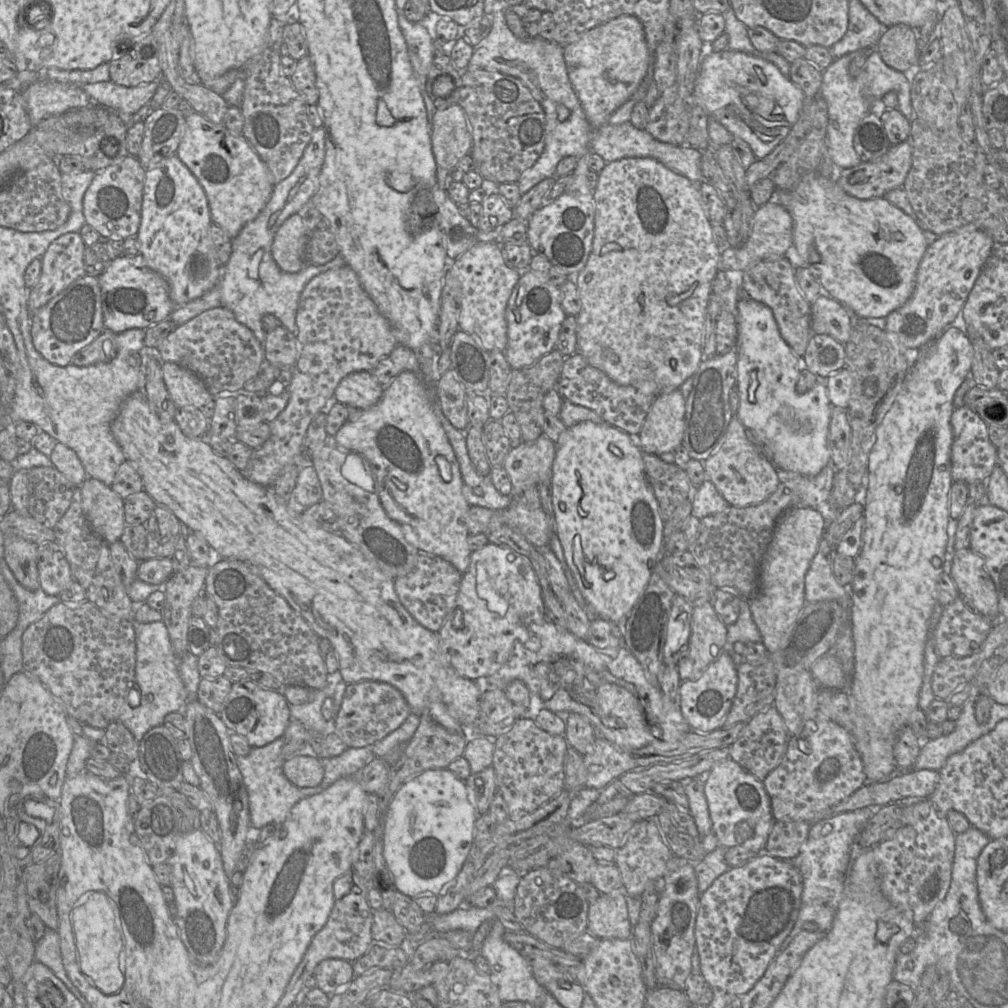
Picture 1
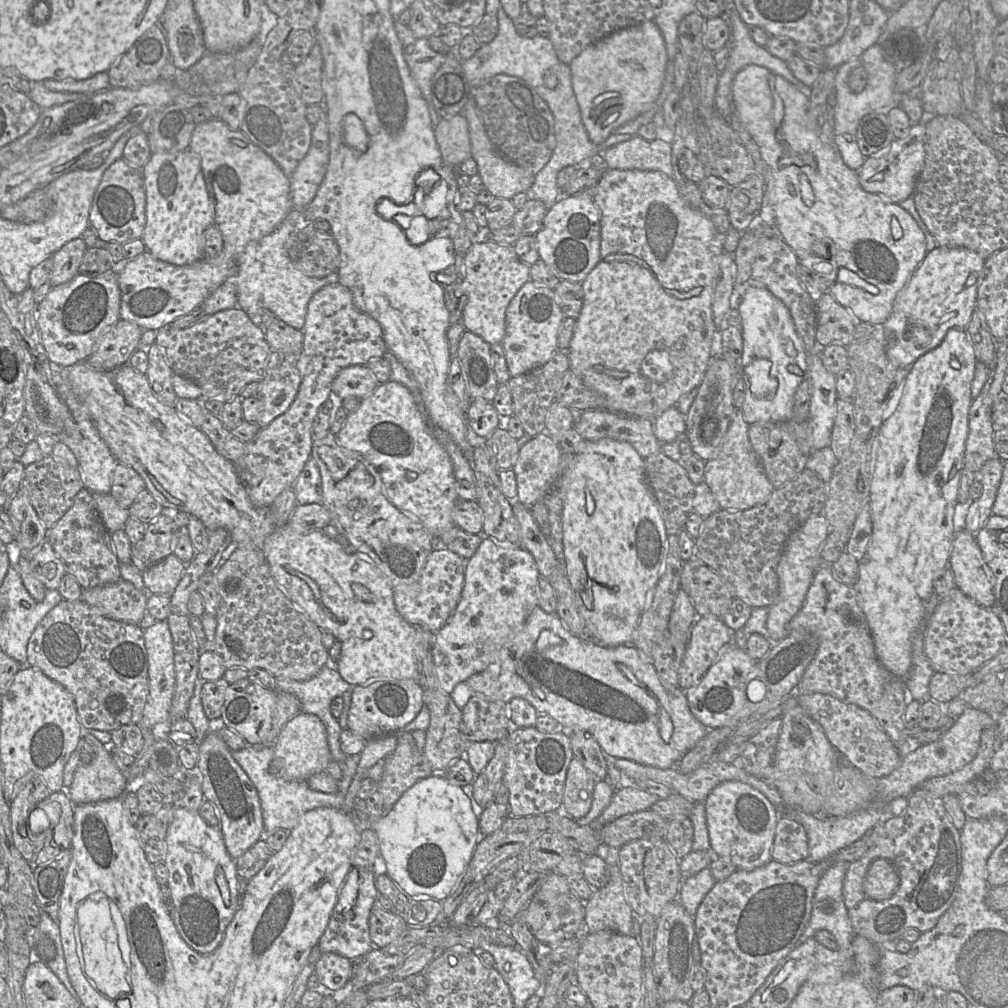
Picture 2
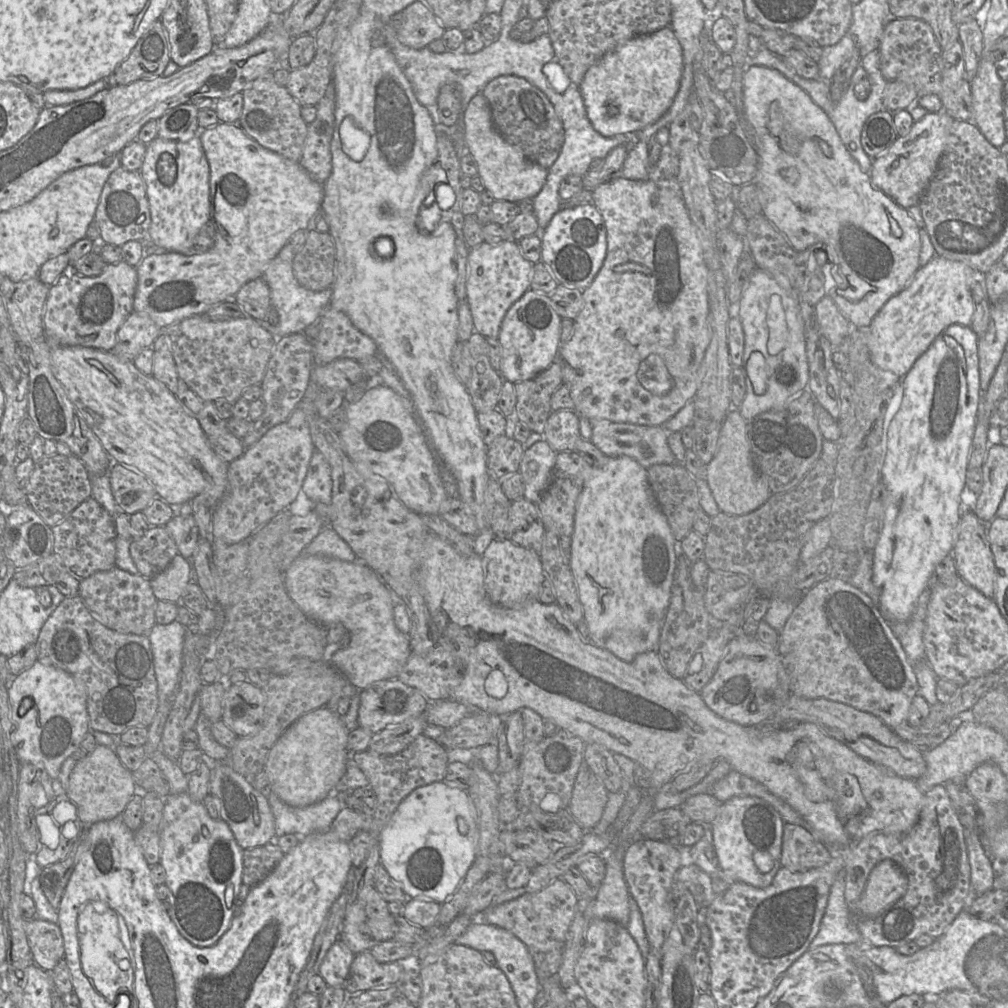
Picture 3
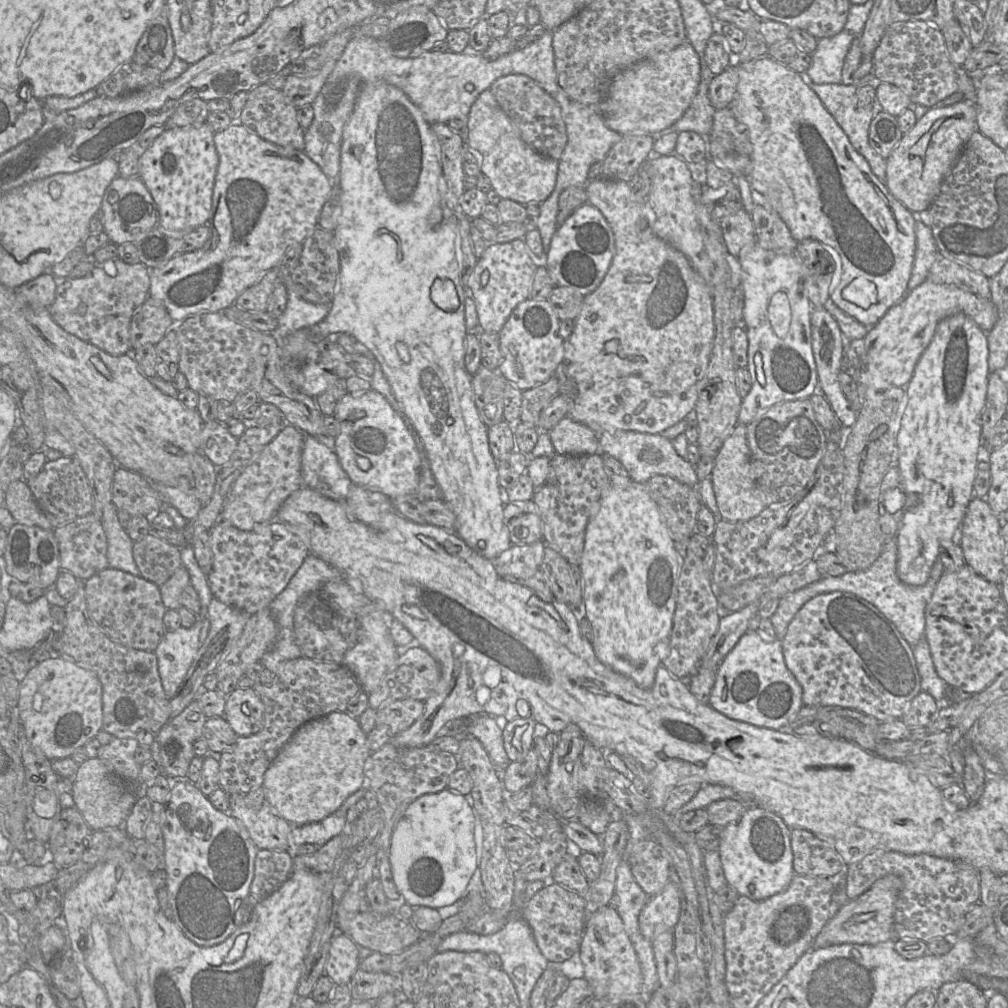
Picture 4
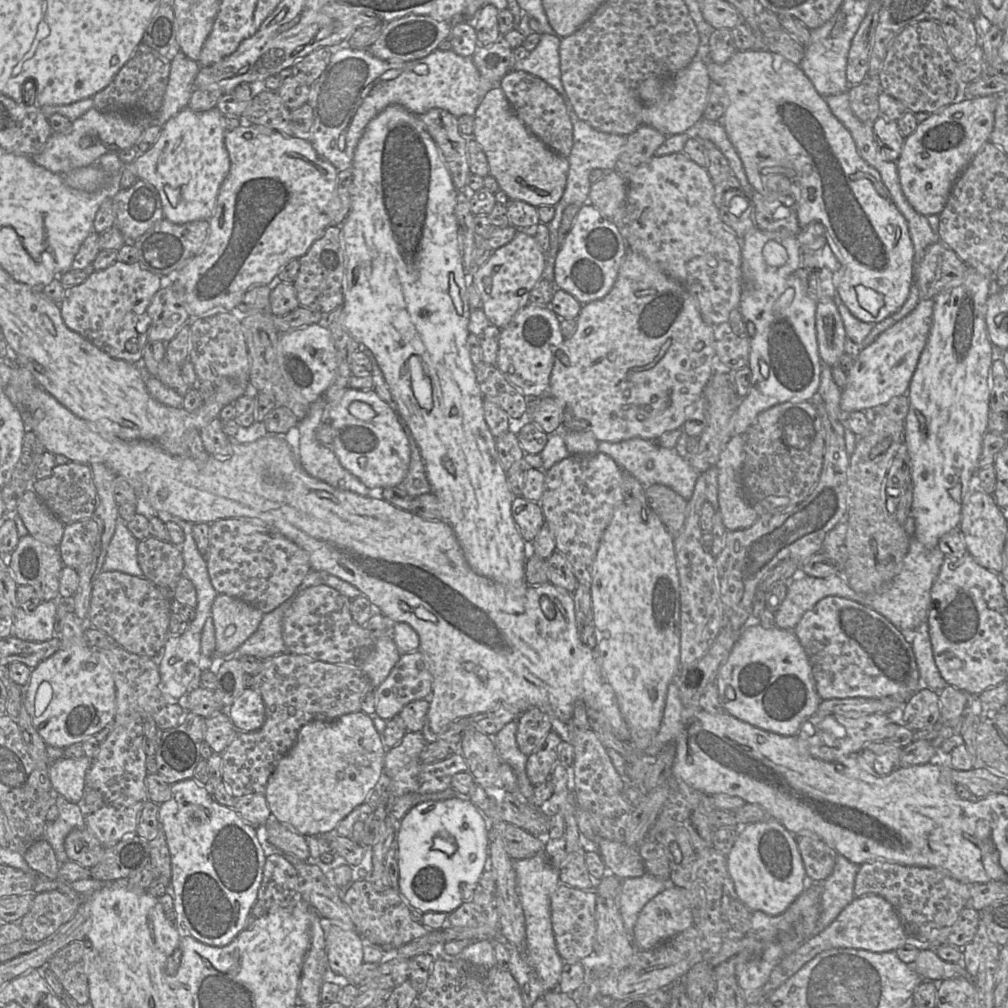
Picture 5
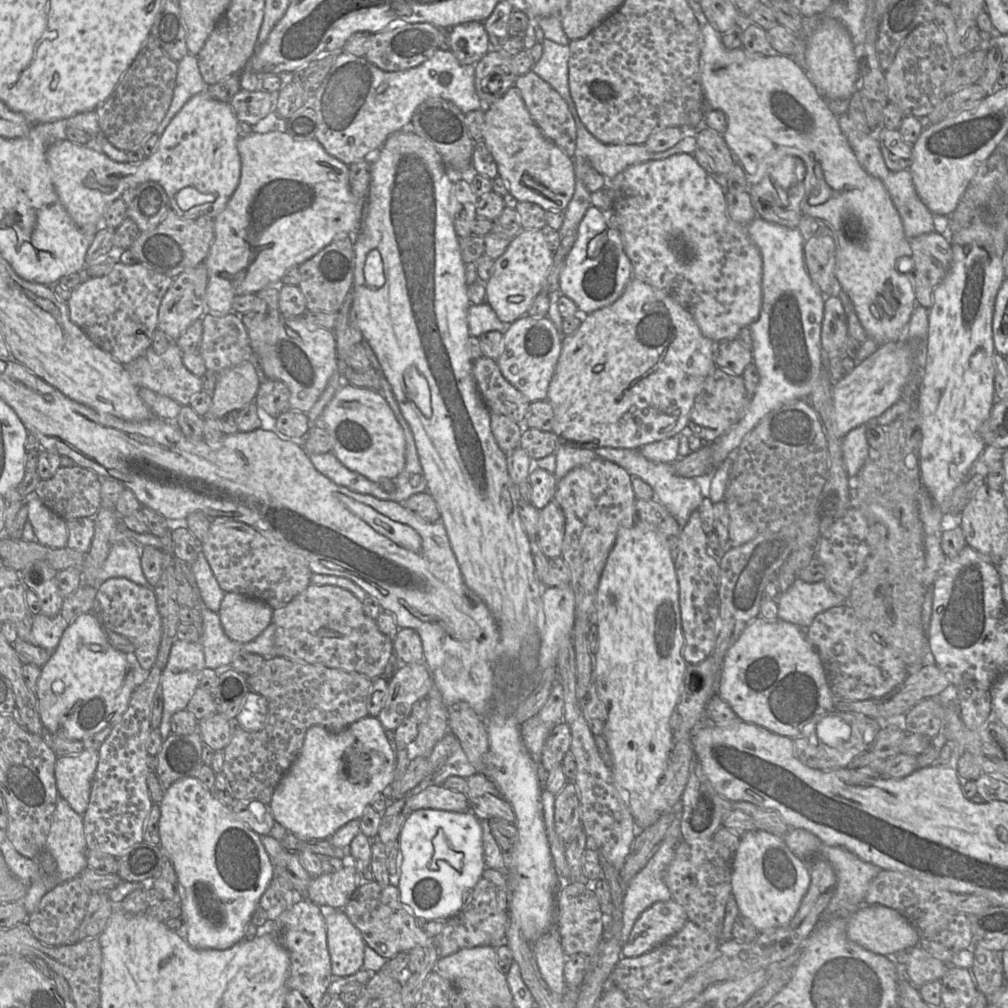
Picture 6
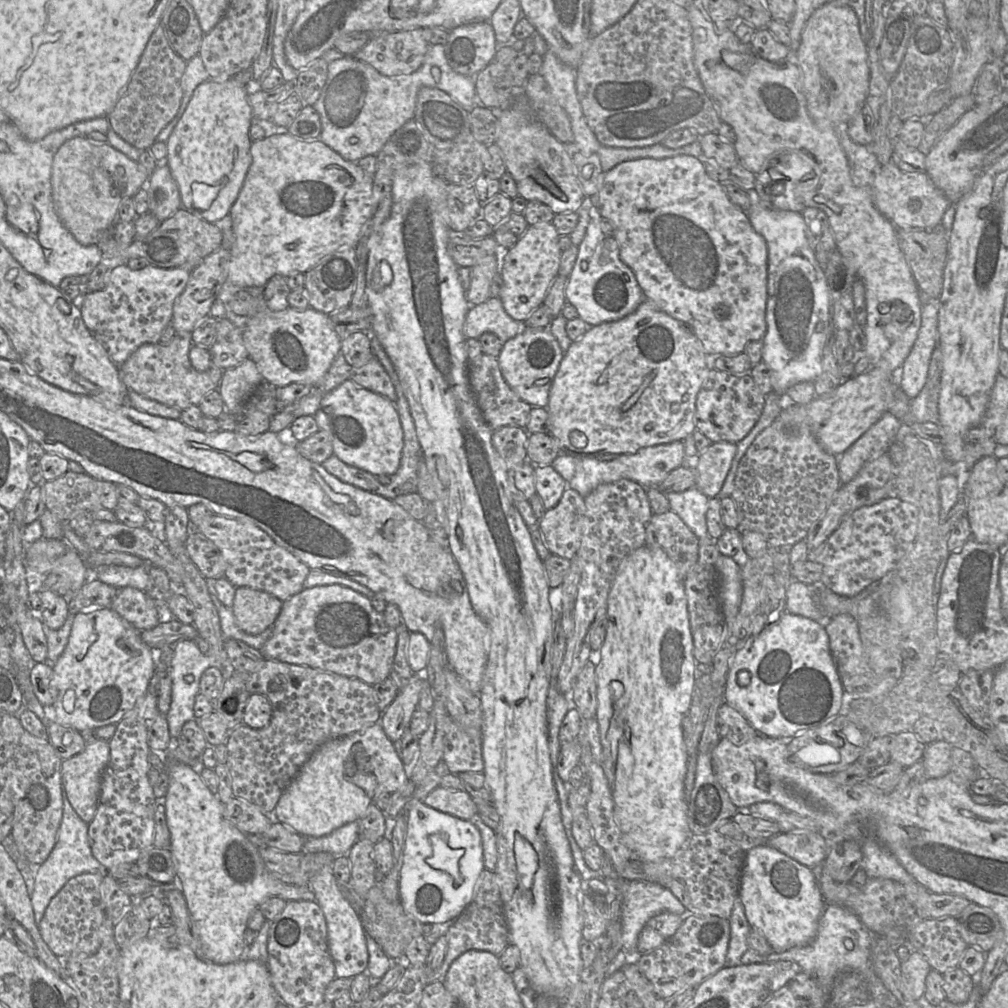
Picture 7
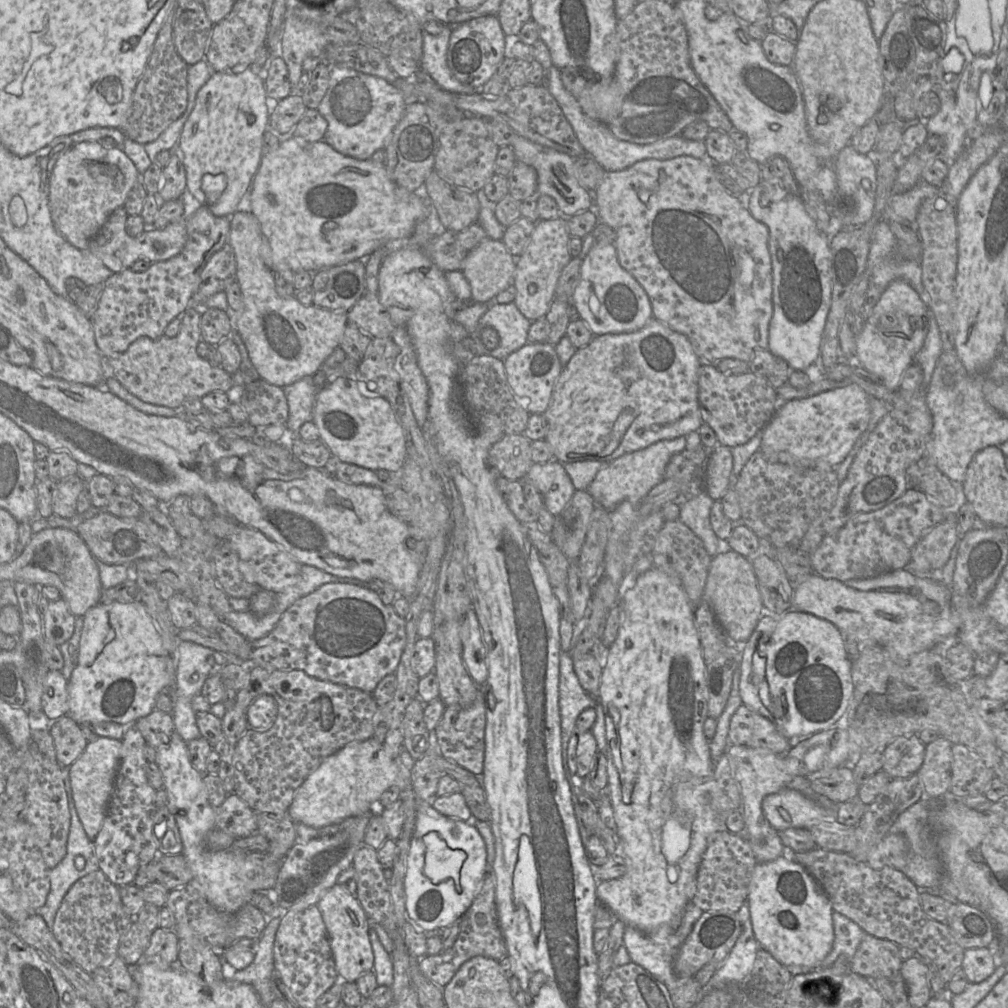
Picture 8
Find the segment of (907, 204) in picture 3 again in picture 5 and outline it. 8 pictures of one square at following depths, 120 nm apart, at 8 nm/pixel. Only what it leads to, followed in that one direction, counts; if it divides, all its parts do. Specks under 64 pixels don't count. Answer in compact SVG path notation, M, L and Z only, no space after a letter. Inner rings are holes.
M997 95L954 101L918 123L916 130L905 138L896 161L903 194L921 215L939 215L951 189L989 138L994 128Z

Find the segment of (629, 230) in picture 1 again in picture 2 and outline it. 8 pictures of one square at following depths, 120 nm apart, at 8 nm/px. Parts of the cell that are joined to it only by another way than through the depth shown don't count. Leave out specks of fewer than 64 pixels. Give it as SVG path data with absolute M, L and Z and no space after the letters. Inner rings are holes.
M606 170L599 180L594 202L600 211L601 260L582 282L583 306L576 318L568 351L570 369L606 400L606 410L653 420L665 410L676 406L684 394L696 391L711 361L711 346L717 329L713 321L712 300L714 279L723 253L723 235L719 234L710 216L691 207L681 196L673 177L660 171Z

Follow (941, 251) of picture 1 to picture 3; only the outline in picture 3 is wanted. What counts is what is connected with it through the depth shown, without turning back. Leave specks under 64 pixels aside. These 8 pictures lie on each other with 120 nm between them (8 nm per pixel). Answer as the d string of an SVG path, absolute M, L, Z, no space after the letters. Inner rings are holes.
M935 255L925 266L920 267L910 283L901 292L890 298L872 320L868 328L868 344L873 363L882 370L903 378L915 361L930 347L948 326L959 324L970 327L974 313L971 285L980 274L970 266Z

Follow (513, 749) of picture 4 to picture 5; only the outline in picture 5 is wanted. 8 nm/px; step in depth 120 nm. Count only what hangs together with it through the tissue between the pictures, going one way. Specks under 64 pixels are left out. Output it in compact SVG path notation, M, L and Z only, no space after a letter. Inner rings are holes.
M528 708L516 719L516 743L526 756L537 751L551 731L551 718L538 708Z

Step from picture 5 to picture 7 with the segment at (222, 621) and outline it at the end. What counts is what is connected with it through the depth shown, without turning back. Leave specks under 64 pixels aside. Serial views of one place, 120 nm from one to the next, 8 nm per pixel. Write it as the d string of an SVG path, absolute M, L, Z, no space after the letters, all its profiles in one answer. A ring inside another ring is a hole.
M236 587L231 607L236 625L247 634L256 635L271 628L283 602L277 597L250 587Z

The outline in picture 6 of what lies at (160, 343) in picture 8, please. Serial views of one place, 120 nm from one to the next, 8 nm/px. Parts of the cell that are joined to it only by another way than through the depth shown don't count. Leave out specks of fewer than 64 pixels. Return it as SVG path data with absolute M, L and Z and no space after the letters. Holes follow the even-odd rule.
M171 341L167 349L161 354L157 354L153 349L148 348L141 356L125 367L138 388L148 388L175 400L182 406L189 406L191 400L202 391L201 378L193 375L184 366L182 352L175 341Z

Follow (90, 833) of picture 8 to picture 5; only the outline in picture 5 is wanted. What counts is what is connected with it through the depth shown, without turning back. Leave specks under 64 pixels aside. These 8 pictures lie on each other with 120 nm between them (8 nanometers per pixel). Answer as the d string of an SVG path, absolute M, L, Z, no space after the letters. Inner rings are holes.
M83 755L80 758L62 757L51 761L49 775L54 789L69 802L78 804L84 794L87 773L92 759Z

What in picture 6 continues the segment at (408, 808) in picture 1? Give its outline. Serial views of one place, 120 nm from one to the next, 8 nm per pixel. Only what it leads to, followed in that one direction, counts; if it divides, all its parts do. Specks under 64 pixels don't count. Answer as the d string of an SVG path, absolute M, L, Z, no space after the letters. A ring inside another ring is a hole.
M419 809L407 817L399 834L402 864L397 888L400 900L409 906L415 918L426 921L446 921L456 915L472 899L471 893L478 883L485 863L482 847L481 820L471 811L451 812L436 809ZM442 829L451 849L463 855L462 867L455 870L445 860L436 862L437 869L429 868L434 856L432 839Z

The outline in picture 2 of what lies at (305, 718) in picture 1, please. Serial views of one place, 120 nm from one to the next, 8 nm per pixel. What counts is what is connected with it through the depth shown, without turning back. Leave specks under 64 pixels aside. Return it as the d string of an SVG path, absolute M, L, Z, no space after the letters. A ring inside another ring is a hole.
M329 663L319 671L317 675L306 681L295 681L287 678L276 678L276 691L287 692L298 697L301 703L300 711L303 713L314 714L323 722L326 732L329 749L332 759L338 763L344 762L347 755L342 752L340 747L340 733L342 728L330 711L330 703L333 698L341 697L346 691L351 691L351 684L346 682L339 674L335 667L335 663Z

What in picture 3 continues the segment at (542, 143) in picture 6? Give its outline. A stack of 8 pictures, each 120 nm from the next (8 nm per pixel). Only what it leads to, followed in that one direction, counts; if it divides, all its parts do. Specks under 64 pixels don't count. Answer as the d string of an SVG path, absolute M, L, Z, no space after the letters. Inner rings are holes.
M477 93L463 113L463 138L466 151L477 163L478 176L494 200L520 202L534 198L545 184L548 169L529 160L518 148L512 146L496 130L491 110L483 94Z

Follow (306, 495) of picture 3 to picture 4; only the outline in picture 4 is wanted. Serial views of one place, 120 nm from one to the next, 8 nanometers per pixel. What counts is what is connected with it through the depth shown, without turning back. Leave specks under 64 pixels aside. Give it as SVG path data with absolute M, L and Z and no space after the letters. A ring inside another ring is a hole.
M306 435L302 453L302 476L307 486L323 496L344 501L352 481L342 468L334 448Z

